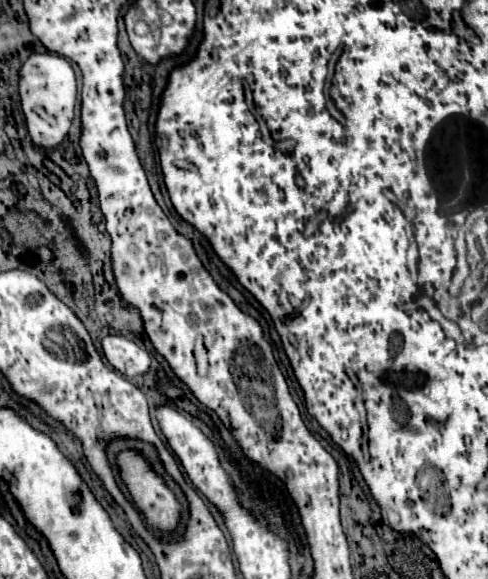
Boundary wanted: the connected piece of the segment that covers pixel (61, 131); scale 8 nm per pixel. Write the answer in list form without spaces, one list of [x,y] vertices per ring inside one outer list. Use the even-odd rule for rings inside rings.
[[[33,53],[21,67],[19,95],[33,143],[43,149],[57,147],[69,133],[77,103],[77,81],[69,61],[55,53],[45,53],[45,55]]]

